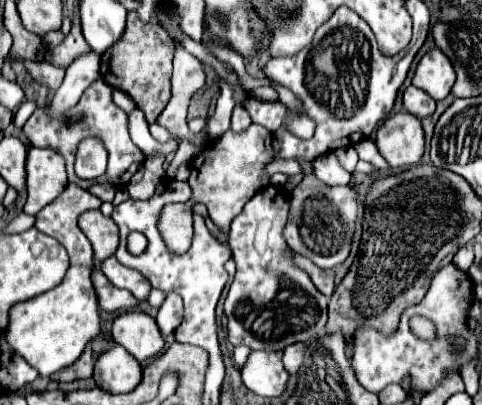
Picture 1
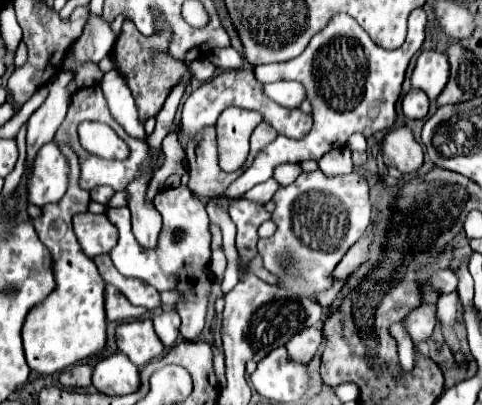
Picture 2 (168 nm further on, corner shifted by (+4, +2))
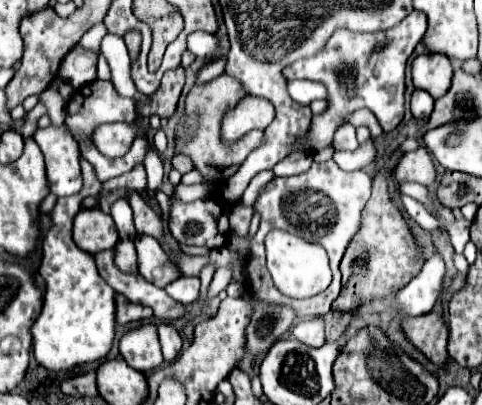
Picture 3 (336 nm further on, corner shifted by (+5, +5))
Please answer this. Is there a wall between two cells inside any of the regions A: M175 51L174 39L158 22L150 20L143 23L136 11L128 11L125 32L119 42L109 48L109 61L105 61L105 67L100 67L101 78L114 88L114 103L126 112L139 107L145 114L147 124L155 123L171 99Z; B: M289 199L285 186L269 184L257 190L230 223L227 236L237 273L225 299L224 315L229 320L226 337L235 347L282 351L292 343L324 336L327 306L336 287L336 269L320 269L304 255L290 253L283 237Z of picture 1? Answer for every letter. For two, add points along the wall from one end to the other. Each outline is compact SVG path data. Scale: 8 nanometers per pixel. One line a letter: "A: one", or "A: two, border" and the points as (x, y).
A: two, border (114, 88), (122, 90), (135, 106)
B: two, border (291, 253), (292, 262), (328, 298)

